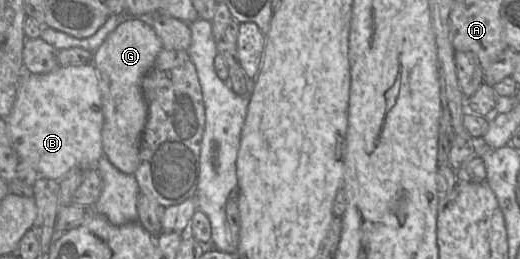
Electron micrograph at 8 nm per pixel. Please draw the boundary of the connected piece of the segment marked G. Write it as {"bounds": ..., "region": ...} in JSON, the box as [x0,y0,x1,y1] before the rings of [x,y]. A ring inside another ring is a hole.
{"bounds":[93,18,163,174],"region":[[[128,18],[108,35],[93,53],[93,65],[99,76],[104,123],[103,155],[120,172],[134,174],[139,164],[143,130],[148,117],[142,81],[163,49],[148,18]]]}

